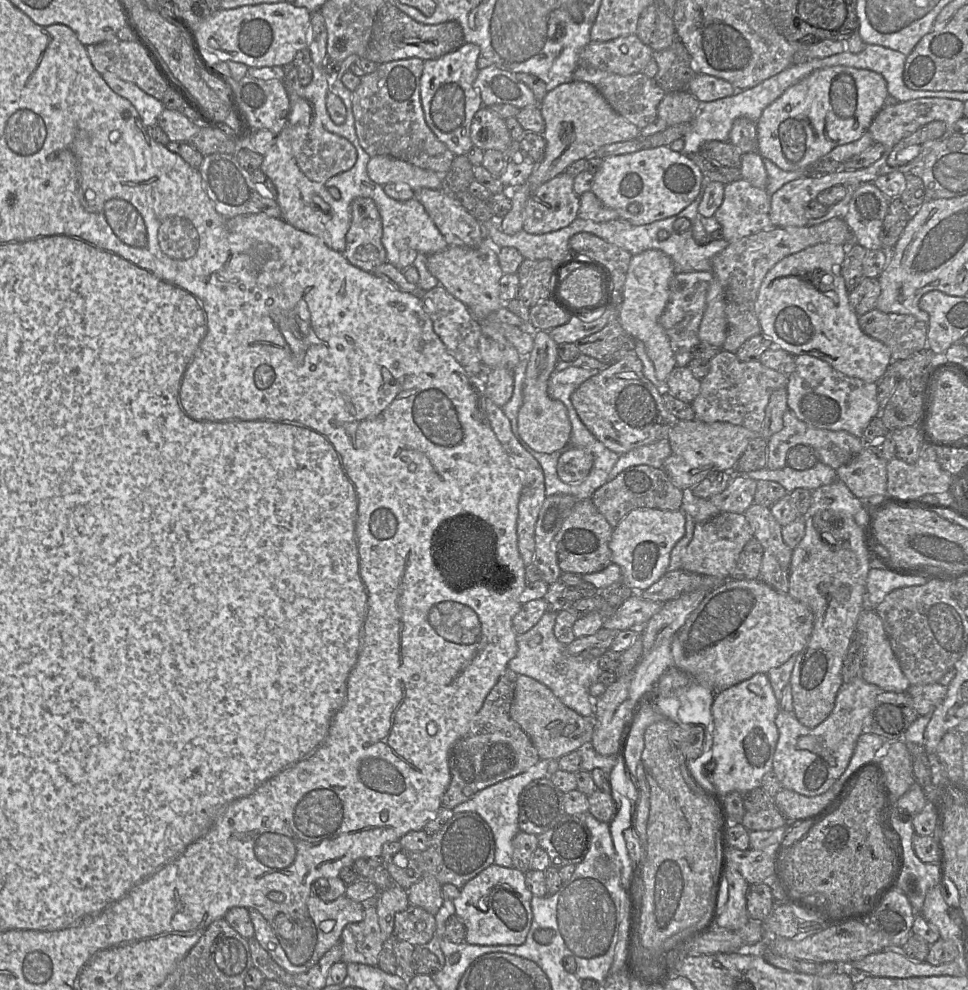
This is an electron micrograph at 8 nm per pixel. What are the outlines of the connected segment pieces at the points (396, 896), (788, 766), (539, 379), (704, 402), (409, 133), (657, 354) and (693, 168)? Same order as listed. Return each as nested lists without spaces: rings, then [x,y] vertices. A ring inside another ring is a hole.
[[[396,884],[379,892],[376,898],[376,910],[381,935],[385,944],[389,944],[393,938],[396,913],[404,911],[409,905],[407,890]]]
[[[861,676],[843,683],[836,695],[833,710],[814,728],[802,725],[793,712],[779,710],[775,718],[778,740],[773,755],[772,772],[782,788],[807,797],[818,796],[829,790],[847,768],[857,740],[863,733],[864,720],[882,691]]]
[[[548,331],[533,332],[533,349],[527,357],[527,367],[522,388],[523,401],[517,416],[518,433],[522,440],[538,453],[550,454],[569,444],[571,423],[567,408],[559,400],[548,396],[547,386],[558,362],[558,344]]]
[[[720,349],[719,352],[709,360],[709,372],[700,379],[700,392],[691,402],[695,413],[695,420],[705,423],[726,422],[739,425],[759,435],[770,395],[779,388],[786,388],[787,383],[788,375],[784,372],[768,368],[757,360],[740,361],[735,353]]]
[[[406,59],[380,64],[370,74],[360,78],[358,88],[352,94],[352,112],[356,135],[362,149],[370,156],[391,156],[424,170],[446,175],[455,155],[440,142],[426,124],[420,101],[420,78],[424,62]]]
[[[650,249],[633,255],[624,283],[622,302],[618,309],[617,320],[633,339],[640,340],[652,361],[657,379],[664,384],[676,359],[670,346],[666,331],[659,323],[669,300],[669,284],[675,275],[671,258],[660,250]]]
[[[660,146],[656,148],[650,149],[642,149],[640,151],[622,155],[608,156],[603,159],[602,165],[600,169],[594,174],[593,185],[591,188],[591,192],[595,194],[595,196],[608,208],[615,210],[619,214],[620,220],[625,220],[632,225],[642,226],[651,224],[653,222],[664,220],[666,218],[677,215],[682,210],[684,210],[687,206],[689,206],[697,197],[700,192],[700,188],[703,182],[703,174],[698,166],[691,161],[687,155],[682,152],[672,151],[669,146]],[[631,203],[637,203],[640,205],[640,212],[637,214],[631,214],[628,211],[628,207]]]

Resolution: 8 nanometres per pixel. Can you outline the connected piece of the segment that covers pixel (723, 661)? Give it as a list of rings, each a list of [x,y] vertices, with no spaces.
[[[726,579],[724,581],[725,582],[722,585],[709,592],[700,602],[698,607],[690,614],[684,625],[674,636],[671,645],[674,667],[688,674],[693,682],[712,690],[714,693],[719,693],[733,685],[747,680],[757,673],[767,674],[772,668],[781,666],[790,657],[796,656],[805,647],[814,627],[814,615],[810,608],[804,603],[795,600],[788,593],[780,593],[766,583],[762,582],[760,579]]]

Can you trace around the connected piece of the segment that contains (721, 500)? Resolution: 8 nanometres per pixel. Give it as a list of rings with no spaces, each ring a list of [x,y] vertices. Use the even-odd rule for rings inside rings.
[[[734,474],[727,488],[709,498],[721,512],[744,514],[754,503],[757,480],[746,475]]]

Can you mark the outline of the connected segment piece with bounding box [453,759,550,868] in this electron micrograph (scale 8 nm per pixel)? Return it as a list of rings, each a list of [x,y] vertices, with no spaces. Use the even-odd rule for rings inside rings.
[[[541,759],[527,771],[479,791],[471,799],[453,809],[454,813],[475,812],[487,822],[495,841],[494,864],[506,868],[513,867],[512,840],[520,832],[518,824],[520,794],[530,782],[546,777],[549,763],[550,760]]]

